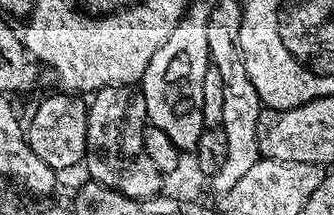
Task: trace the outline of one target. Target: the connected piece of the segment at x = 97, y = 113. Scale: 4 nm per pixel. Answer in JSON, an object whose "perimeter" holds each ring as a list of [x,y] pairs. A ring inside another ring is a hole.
{"perimeter":[[[109,86],[94,91],[86,111],[86,156],[84,167],[99,186],[128,198],[157,198],[164,175],[146,155],[143,138],[146,107],[129,86]]]}

